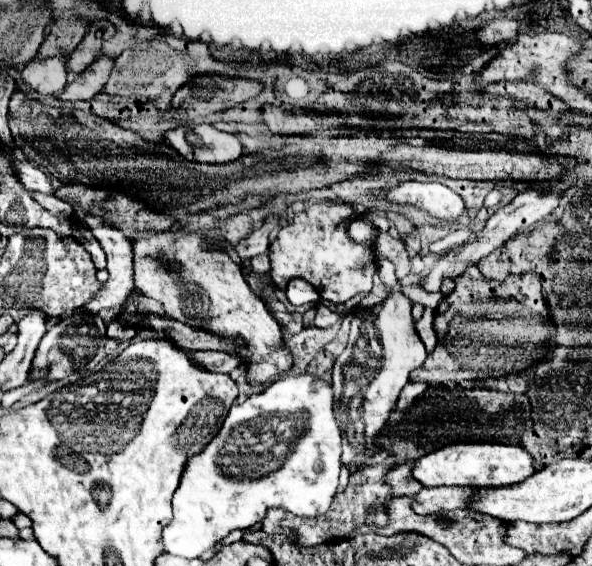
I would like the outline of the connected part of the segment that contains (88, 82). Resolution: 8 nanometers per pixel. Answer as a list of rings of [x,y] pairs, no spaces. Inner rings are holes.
[[[101,55],[101,57],[95,59],[83,73],[79,73],[79,75],[75,77],[75,81],[71,81],[71,83],[63,89],[63,93],[61,93],[59,97],[61,97],[63,101],[91,99],[93,95],[97,95],[97,93],[105,87],[105,83],[107,83],[113,67],[115,67],[115,59]]]

